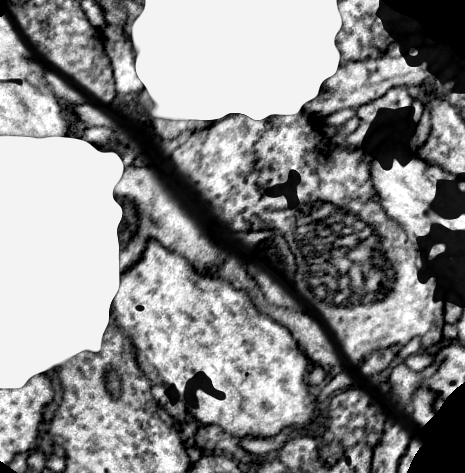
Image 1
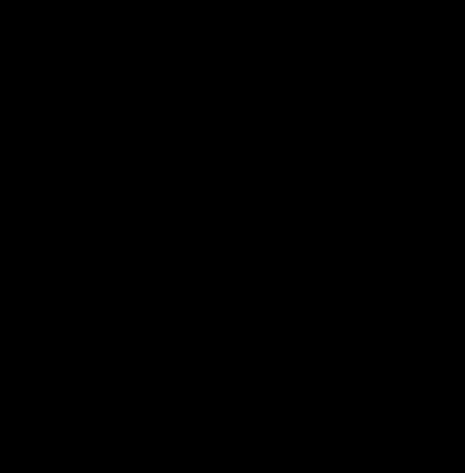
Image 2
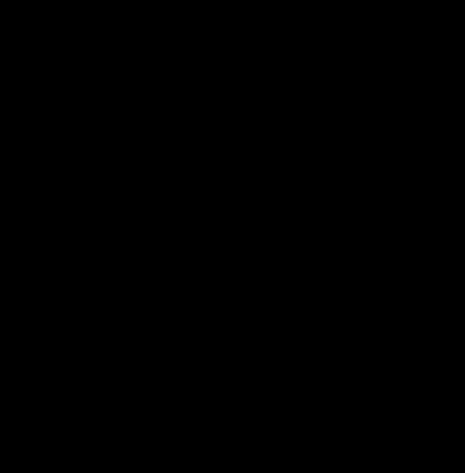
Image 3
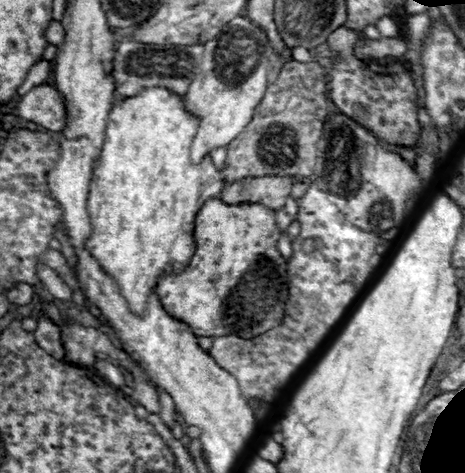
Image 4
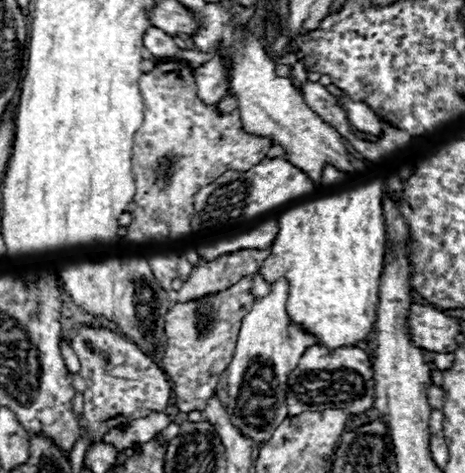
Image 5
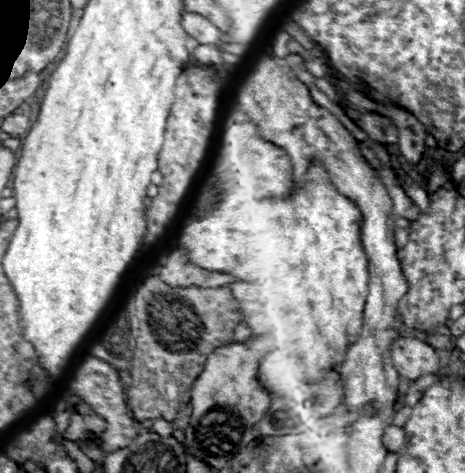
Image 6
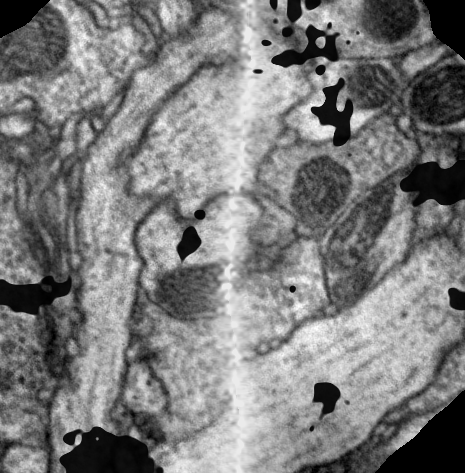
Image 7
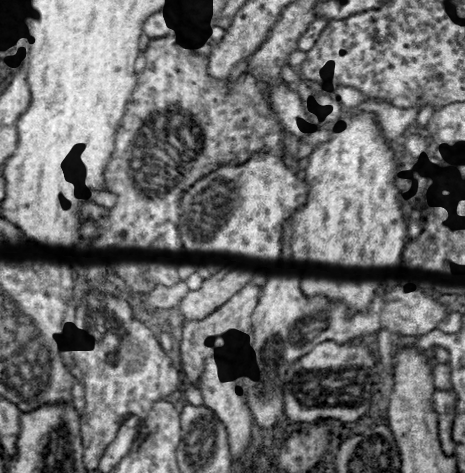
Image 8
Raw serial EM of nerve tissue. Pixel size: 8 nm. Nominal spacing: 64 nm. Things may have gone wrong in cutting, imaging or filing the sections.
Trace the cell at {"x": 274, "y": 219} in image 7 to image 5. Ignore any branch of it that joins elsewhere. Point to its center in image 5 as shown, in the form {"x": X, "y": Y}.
{"x": 213, "y": 277}

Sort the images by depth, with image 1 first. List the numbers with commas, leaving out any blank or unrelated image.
1, 8, 5, 4, 6, 7

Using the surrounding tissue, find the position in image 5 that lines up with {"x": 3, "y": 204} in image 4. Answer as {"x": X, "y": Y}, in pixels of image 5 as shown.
{"x": 463, "y": 214}

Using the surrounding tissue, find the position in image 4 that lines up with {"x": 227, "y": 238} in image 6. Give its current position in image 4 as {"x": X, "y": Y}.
{"x": 233, "y": 238}

